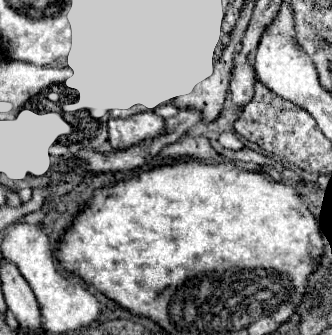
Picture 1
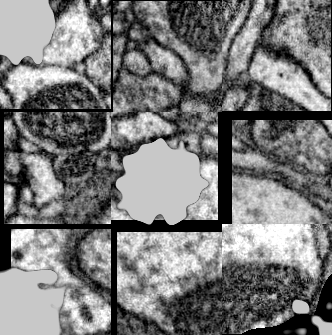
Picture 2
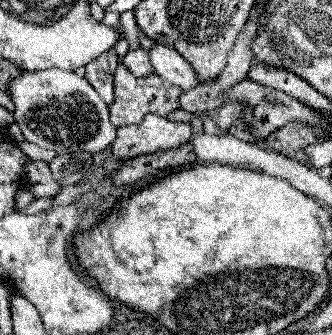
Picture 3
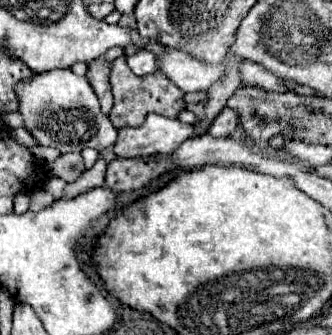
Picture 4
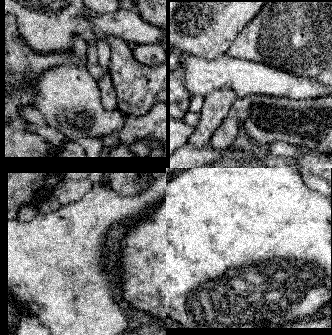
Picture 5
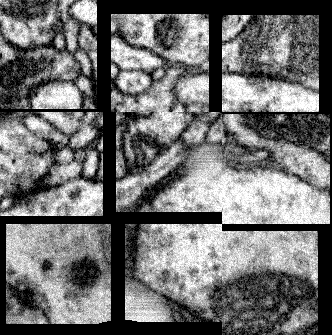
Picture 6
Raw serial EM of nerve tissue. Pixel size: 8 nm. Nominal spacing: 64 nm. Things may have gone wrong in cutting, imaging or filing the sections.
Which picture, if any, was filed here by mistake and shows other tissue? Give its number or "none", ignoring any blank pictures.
none

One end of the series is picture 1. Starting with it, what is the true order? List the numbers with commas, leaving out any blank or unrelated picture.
1, 2, 3, 4, 5, 6

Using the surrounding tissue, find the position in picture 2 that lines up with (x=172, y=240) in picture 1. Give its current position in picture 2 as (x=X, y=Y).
(x=177, y=248)

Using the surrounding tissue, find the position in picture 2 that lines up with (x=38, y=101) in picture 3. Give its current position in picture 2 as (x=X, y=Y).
(x=38, y=98)

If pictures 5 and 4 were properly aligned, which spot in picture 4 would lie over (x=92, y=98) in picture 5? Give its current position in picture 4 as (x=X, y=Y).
(x=88, y=109)

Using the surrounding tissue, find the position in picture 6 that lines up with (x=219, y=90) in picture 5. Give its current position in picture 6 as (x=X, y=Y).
(x=202, y=101)

